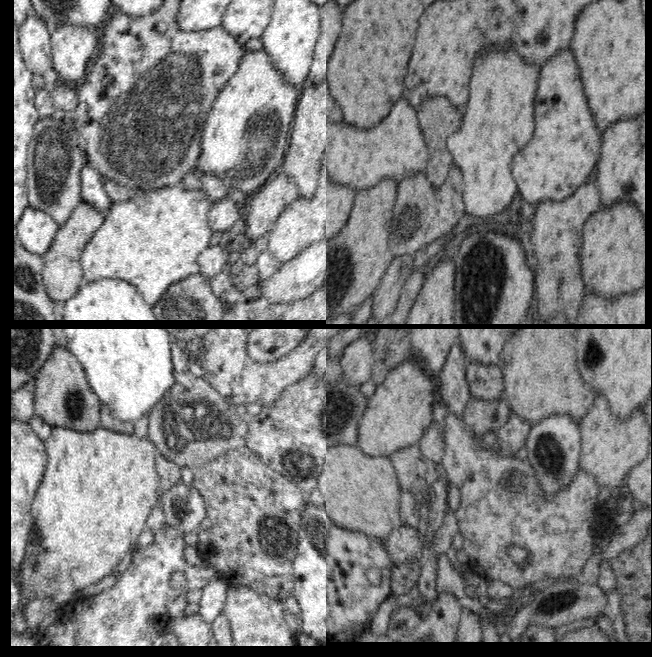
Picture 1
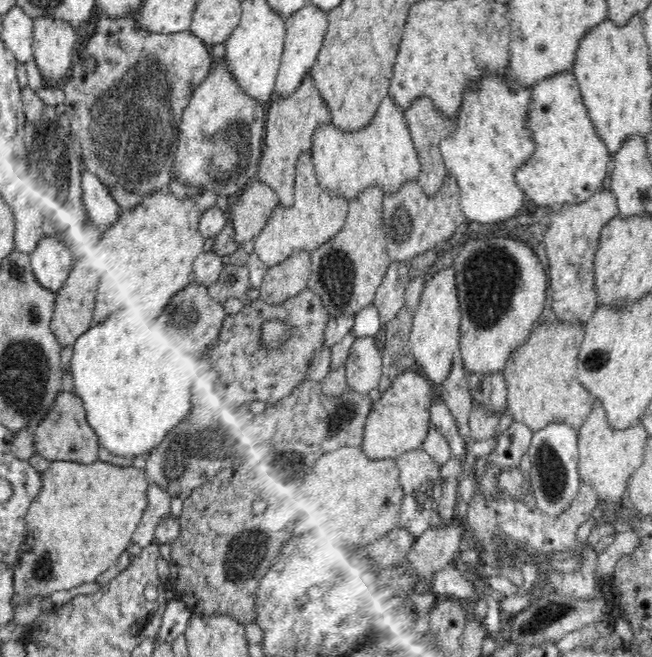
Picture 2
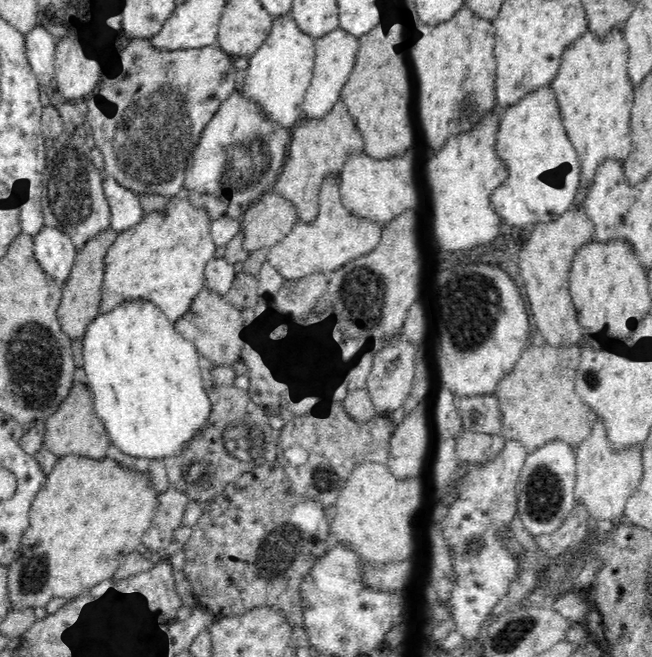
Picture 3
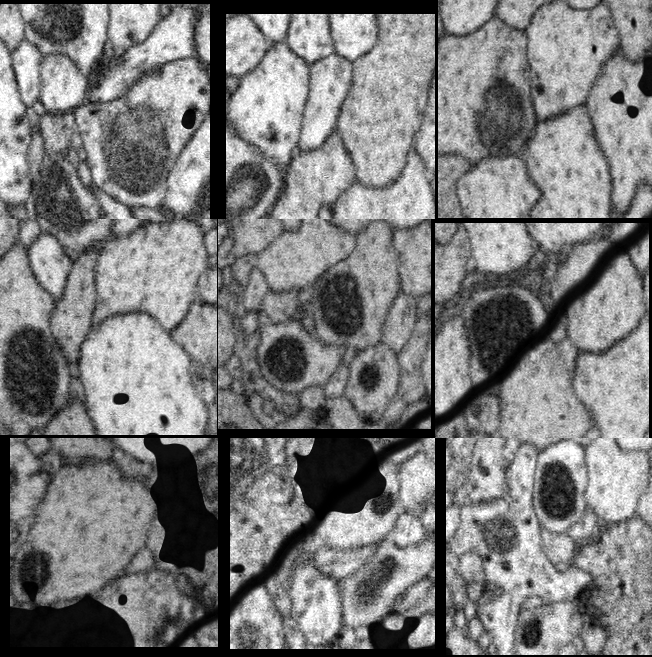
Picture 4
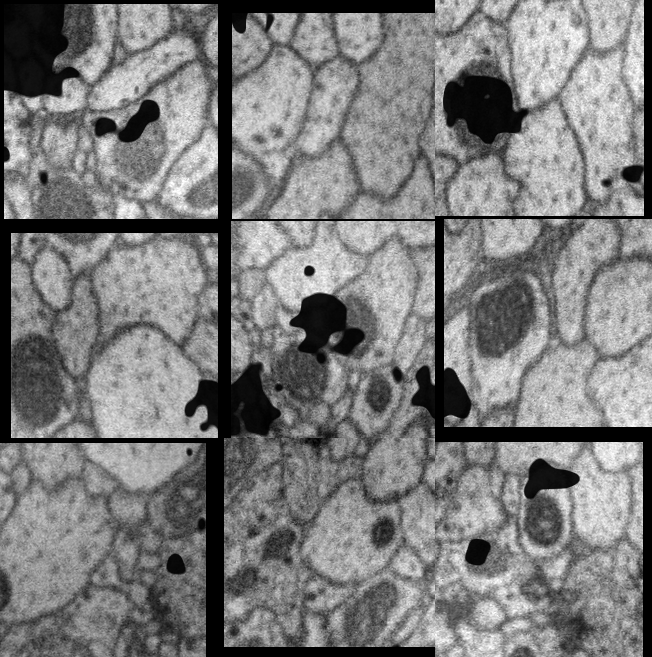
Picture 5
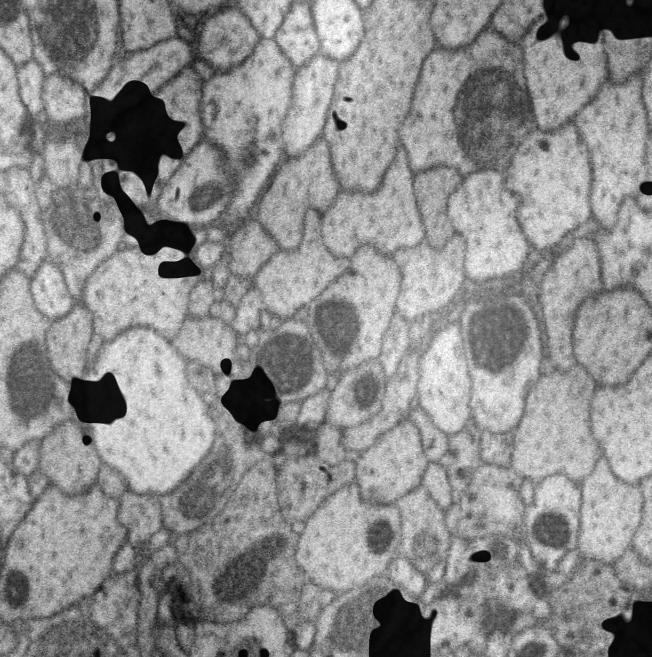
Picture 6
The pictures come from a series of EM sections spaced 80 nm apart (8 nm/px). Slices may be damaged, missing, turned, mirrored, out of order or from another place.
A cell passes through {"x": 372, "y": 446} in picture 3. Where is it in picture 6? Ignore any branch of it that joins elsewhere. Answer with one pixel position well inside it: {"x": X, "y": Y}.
{"x": 305, "y": 481}

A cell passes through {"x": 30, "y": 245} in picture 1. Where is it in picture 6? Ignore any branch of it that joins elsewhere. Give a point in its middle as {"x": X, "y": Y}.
{"x": 51, "y": 296}

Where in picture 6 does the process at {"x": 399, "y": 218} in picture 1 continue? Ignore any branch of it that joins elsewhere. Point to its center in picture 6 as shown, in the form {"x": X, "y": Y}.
{"x": 430, "y": 278}

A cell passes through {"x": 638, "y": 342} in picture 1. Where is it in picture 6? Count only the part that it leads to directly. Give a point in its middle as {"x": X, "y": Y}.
{"x": 634, "y": 422}

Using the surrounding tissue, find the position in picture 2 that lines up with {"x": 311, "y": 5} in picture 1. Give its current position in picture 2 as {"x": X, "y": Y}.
{"x": 277, "y": 5}

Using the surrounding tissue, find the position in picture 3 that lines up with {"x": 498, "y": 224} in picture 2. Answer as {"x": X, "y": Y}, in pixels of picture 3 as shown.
{"x": 471, "y": 241}

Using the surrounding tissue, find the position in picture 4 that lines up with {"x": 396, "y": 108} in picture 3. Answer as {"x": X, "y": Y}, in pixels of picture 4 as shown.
{"x": 387, "y": 126}

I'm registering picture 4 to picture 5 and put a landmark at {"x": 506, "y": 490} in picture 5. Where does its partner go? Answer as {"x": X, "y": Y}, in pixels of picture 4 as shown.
{"x": 521, "y": 469}

